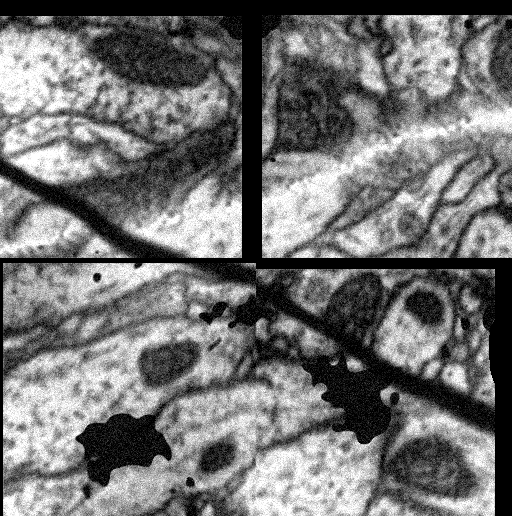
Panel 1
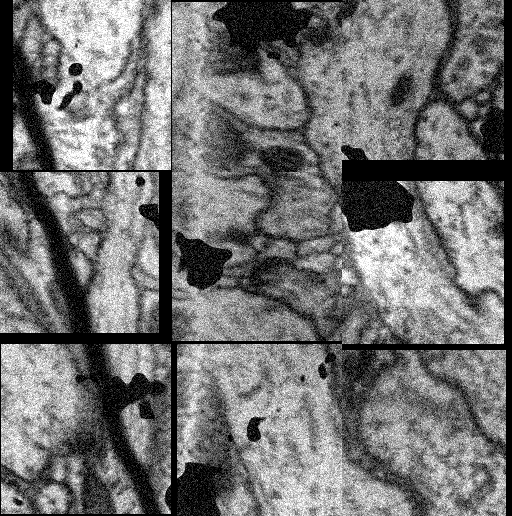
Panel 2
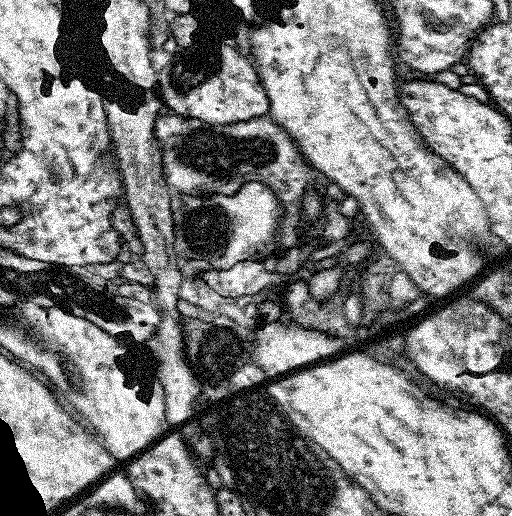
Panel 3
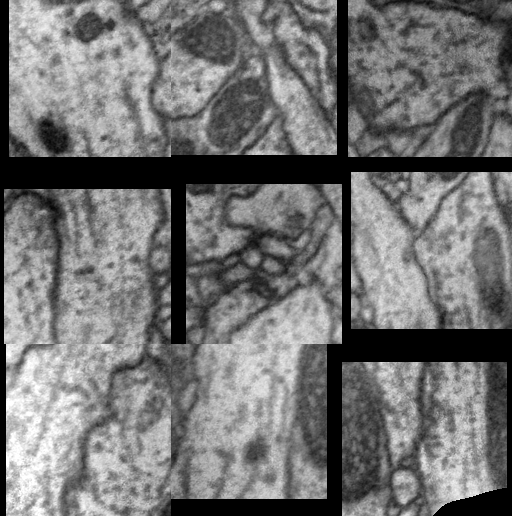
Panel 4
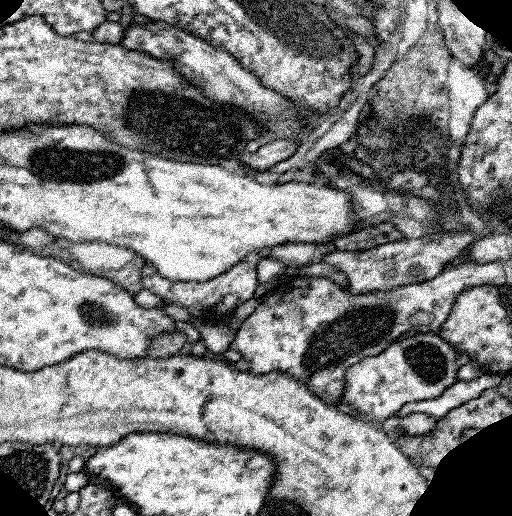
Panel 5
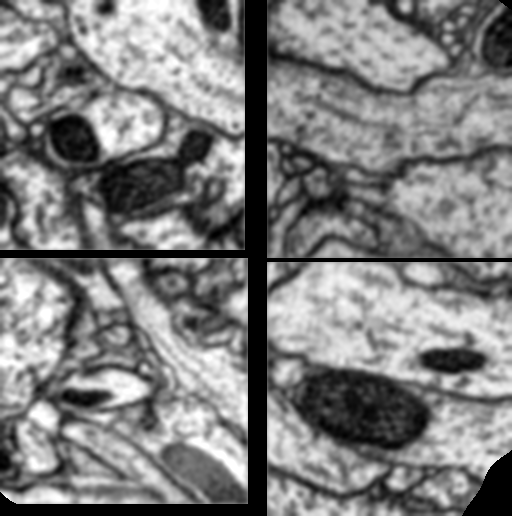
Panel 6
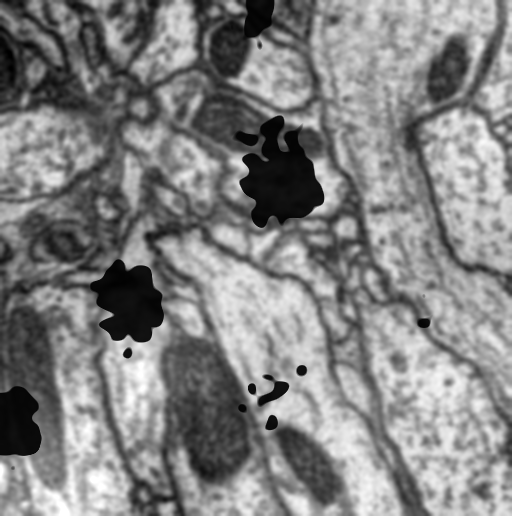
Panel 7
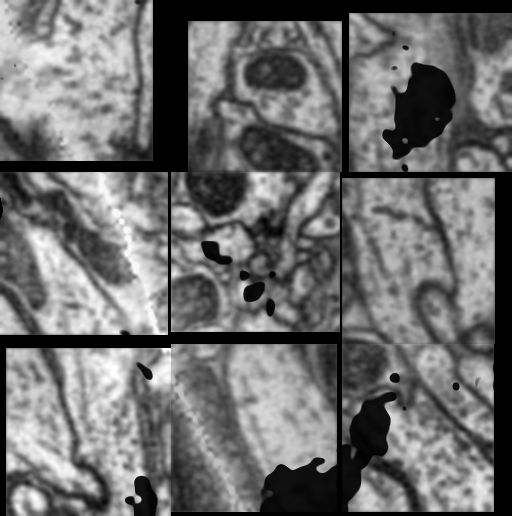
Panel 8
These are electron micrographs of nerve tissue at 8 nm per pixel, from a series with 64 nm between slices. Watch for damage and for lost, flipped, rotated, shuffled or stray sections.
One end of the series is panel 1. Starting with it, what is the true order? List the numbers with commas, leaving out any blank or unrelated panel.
1, 5, 7, 6, 4, 2, 3, 8

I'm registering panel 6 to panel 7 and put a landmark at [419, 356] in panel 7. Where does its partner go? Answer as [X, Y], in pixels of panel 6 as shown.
[440, 179]

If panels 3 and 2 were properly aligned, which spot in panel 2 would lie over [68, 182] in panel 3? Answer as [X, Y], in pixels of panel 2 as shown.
[86, 120]

